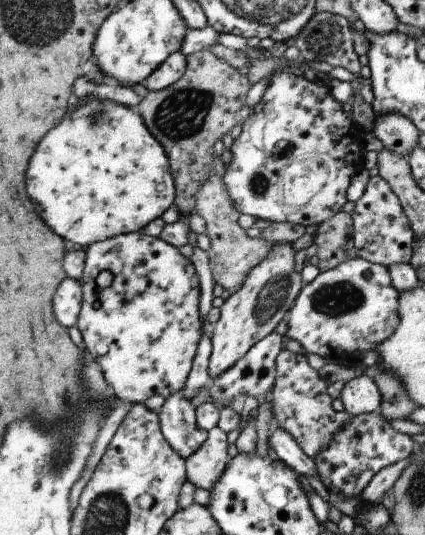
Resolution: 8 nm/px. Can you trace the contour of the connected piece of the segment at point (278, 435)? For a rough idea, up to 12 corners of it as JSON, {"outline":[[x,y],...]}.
{"outline":[[272,426],[272,449],[299,474],[317,476],[311,458],[284,428]]}

